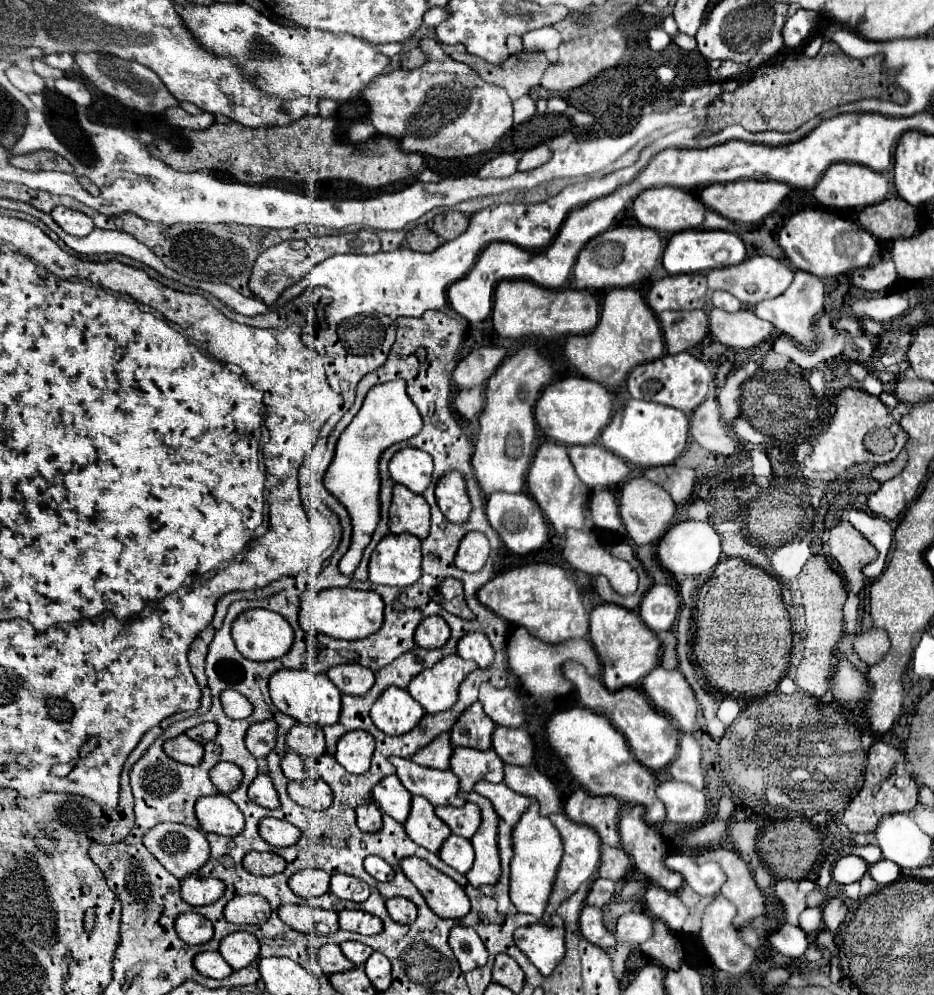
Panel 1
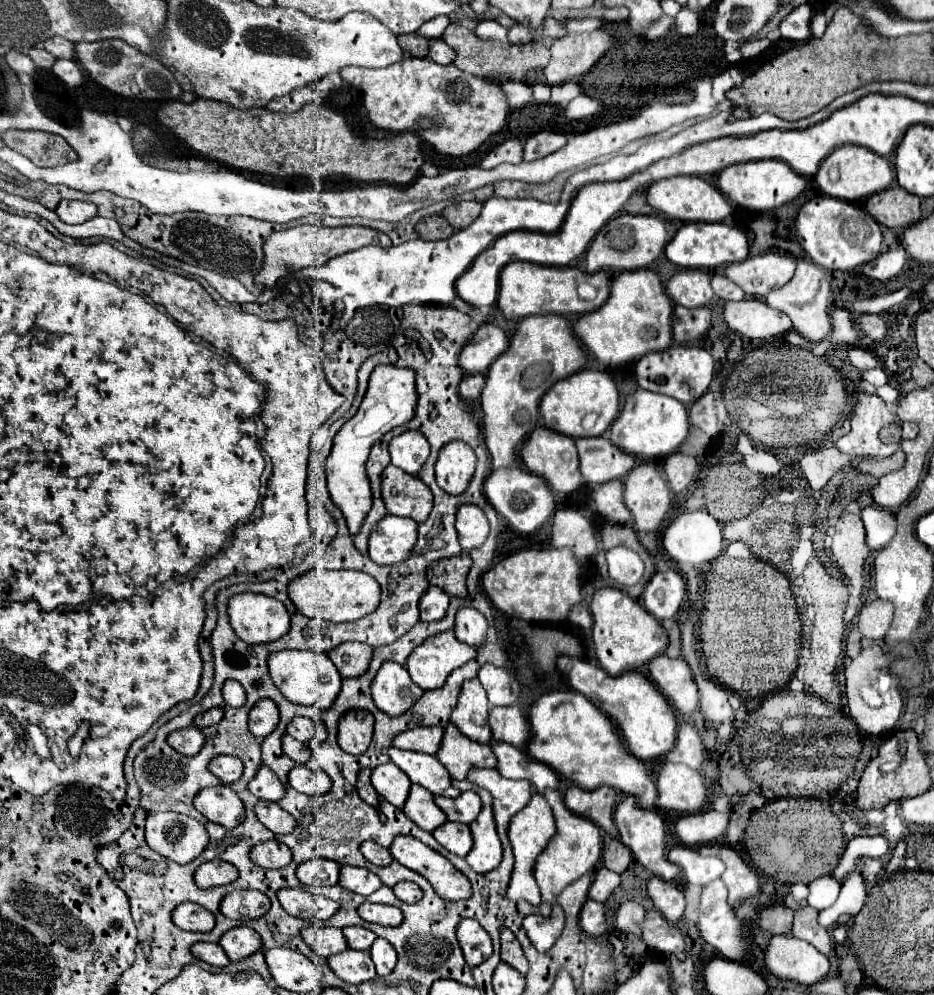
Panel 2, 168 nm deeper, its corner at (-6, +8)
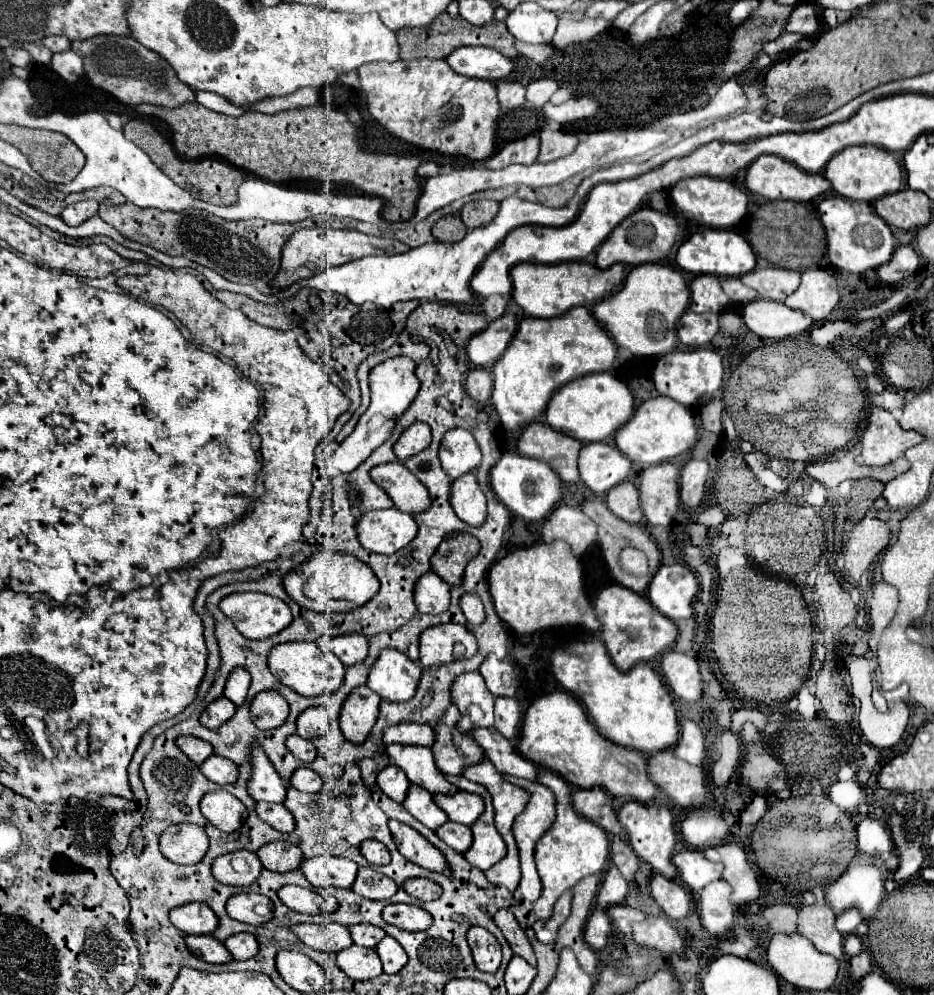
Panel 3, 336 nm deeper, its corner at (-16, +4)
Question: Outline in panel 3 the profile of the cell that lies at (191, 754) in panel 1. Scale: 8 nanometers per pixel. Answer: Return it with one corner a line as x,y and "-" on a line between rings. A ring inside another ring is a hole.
178,736
176,746
196,764
202,764
208,756
212,756
212,744
194,736

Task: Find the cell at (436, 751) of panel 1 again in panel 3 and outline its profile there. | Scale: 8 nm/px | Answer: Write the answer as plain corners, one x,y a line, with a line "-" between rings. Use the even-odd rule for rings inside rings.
404,722
384,728
382,732
384,744
416,744
416,746
432,746
434,730
428,724

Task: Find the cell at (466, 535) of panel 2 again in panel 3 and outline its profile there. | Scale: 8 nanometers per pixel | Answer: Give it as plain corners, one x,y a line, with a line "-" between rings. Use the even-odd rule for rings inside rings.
468,472
460,480
452,480
450,504
458,518
470,526
480,526
486,518
486,496
476,484
476,474

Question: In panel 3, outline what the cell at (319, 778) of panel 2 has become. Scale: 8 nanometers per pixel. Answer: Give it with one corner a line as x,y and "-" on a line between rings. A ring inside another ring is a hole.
300,766
294,770
292,778
290,778
290,784
300,790
300,792
308,792
308,794
316,794
320,792
322,788
322,778
318,772
314,772
312,768
306,768
306,766

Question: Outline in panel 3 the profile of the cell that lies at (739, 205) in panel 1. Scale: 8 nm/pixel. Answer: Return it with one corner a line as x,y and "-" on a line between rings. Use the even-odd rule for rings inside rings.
760,156
756,158
756,162
748,168
746,174
746,190
754,196
760,196
764,200
794,200
794,202
808,202
816,196
820,196
822,192
826,192
830,188
828,180
824,178
824,174
810,174
804,172
800,168
796,168
796,164
788,164
788,160
780,160
780,156

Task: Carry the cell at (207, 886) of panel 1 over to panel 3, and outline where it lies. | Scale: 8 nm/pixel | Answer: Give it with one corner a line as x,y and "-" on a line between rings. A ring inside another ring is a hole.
236,850
222,854
212,864
212,874
218,882
230,886
250,886
262,870
262,862
256,852

